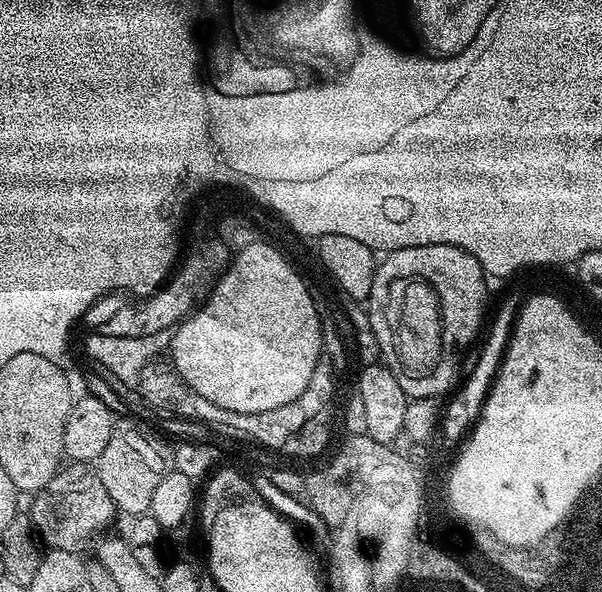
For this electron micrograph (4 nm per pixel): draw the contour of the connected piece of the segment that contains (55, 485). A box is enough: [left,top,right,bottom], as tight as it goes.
[30,462,117,553]

